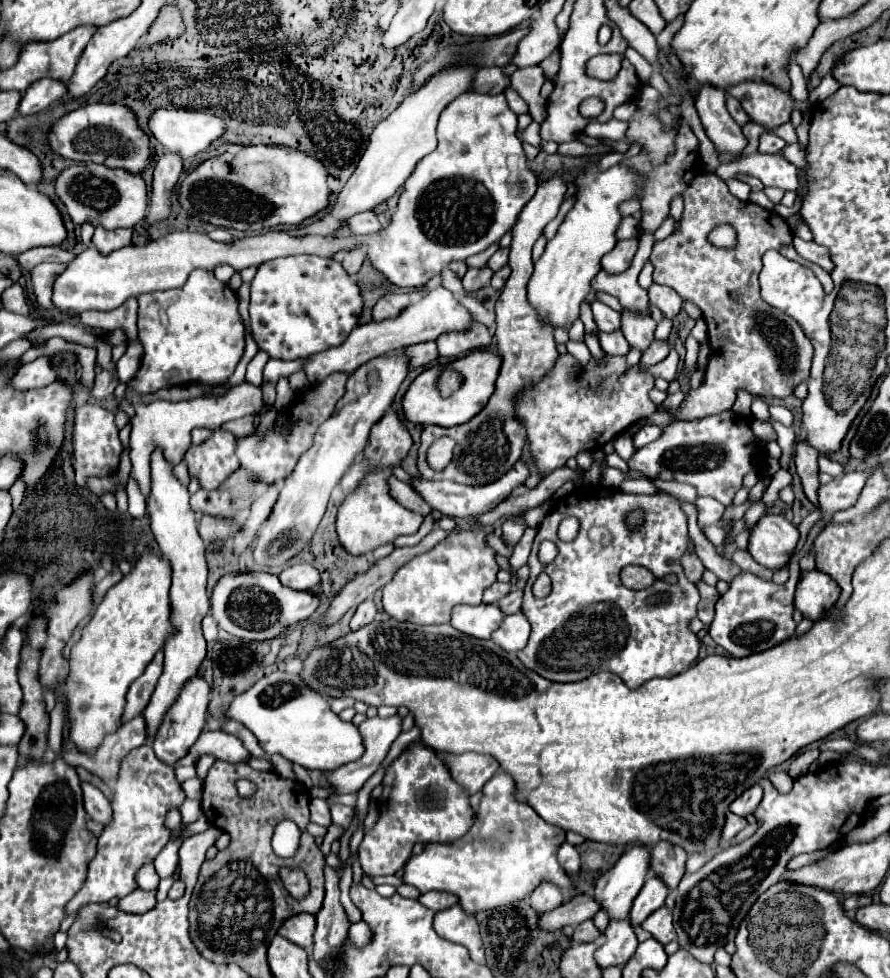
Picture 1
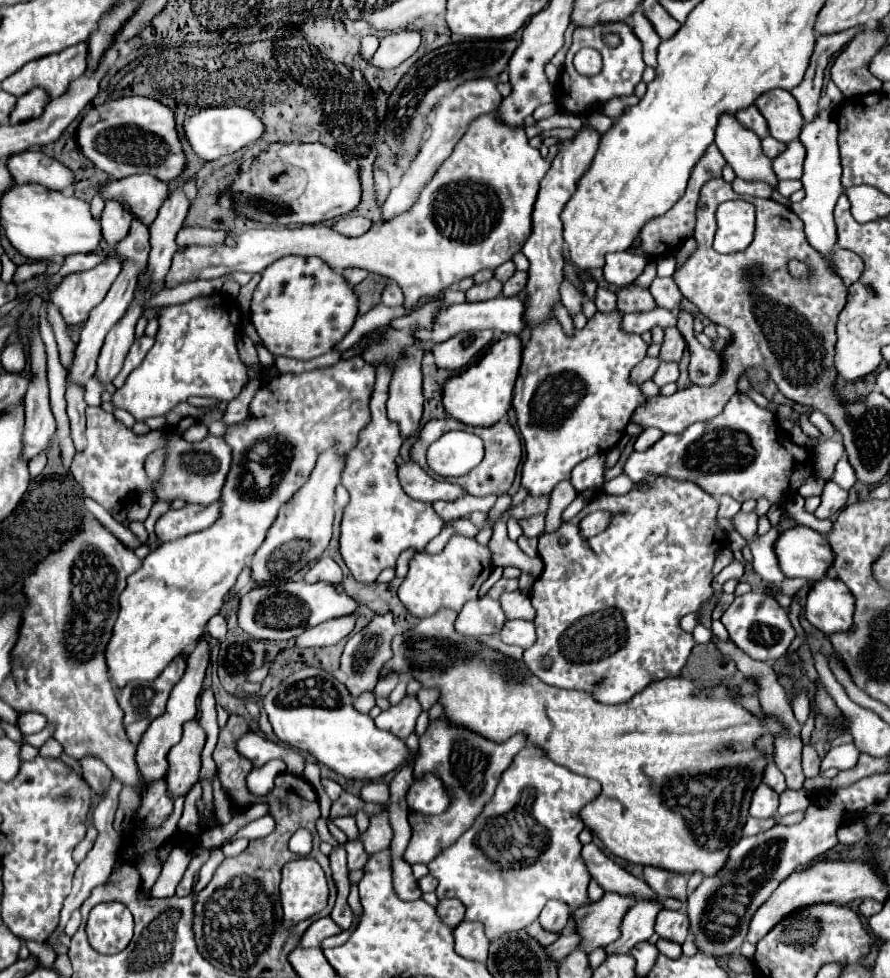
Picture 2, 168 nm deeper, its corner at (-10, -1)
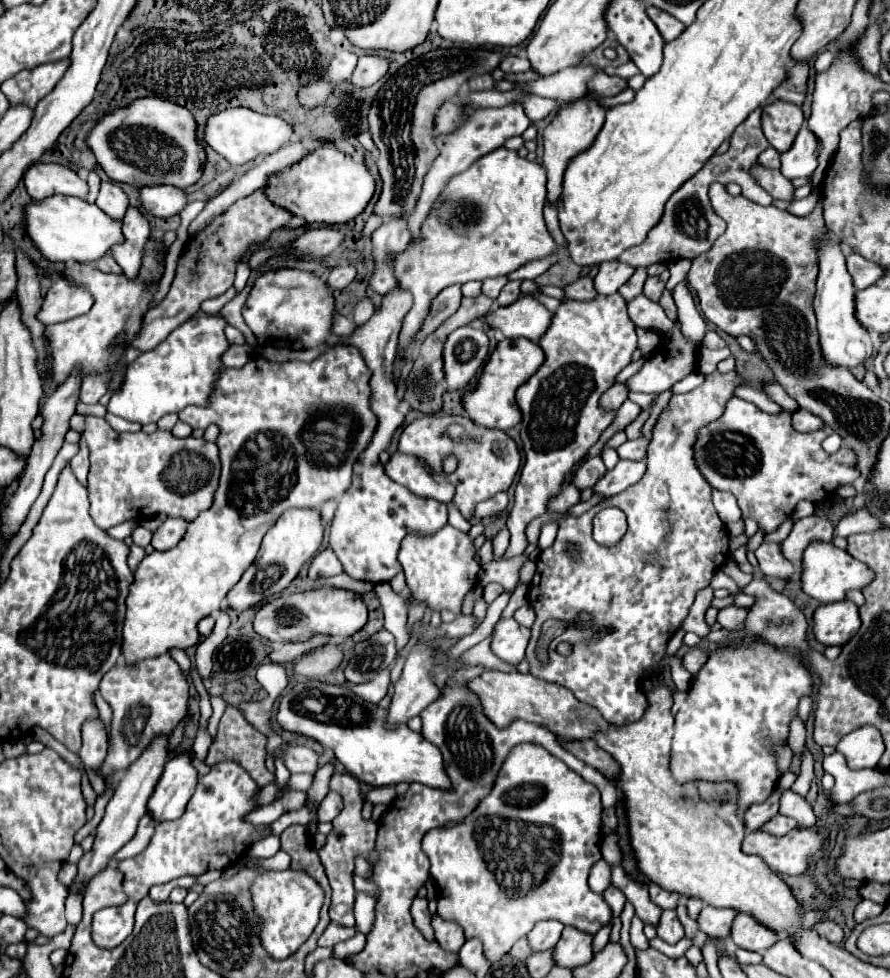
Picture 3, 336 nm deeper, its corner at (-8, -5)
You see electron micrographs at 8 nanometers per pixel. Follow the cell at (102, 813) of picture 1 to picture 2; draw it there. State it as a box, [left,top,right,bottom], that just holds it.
[82,757,112,795]

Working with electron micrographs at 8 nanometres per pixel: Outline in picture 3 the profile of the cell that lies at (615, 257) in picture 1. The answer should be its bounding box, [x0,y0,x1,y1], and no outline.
[594,261,636,295]

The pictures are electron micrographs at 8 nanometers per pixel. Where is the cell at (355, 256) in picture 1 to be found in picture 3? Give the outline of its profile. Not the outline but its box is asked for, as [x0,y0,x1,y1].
[326,265,356,289]

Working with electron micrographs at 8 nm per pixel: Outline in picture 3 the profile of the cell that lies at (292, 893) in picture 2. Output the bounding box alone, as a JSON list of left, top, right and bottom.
[252,869,324,959]

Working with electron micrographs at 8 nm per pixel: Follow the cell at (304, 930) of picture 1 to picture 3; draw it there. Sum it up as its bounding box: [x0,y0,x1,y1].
[318,923,356,947]

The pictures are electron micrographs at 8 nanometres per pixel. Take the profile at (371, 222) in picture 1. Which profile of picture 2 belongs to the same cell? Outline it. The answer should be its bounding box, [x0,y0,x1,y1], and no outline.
[330,215,370,237]

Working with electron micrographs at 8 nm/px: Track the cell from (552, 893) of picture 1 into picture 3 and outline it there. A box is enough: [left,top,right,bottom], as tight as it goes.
[526,919,564,951]

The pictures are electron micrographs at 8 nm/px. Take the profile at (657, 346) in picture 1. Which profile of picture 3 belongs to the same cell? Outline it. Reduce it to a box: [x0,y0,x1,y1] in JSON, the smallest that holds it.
[600,383,630,409]

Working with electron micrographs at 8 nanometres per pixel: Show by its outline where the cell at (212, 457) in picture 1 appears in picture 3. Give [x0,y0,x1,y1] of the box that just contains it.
[84,415,220,529]

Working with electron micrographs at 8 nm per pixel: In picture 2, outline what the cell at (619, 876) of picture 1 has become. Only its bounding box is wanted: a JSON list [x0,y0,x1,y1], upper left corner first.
[570,893,632,953]

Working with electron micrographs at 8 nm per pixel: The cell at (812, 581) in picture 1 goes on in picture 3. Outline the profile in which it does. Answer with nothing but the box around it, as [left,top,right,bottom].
[814,601,860,645]

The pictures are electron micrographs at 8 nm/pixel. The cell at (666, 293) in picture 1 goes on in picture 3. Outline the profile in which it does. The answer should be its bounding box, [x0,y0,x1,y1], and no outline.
[644,277,666,301]

